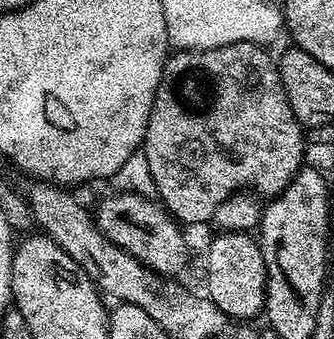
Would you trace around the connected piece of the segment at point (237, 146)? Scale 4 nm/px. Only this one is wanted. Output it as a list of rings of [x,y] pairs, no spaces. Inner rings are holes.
[[[238,42],[212,50],[196,50],[194,52],[175,52],[168,57],[163,66],[163,75],[159,81],[159,87],[153,100],[153,108],[149,112],[147,131],[143,137],[141,153],[145,160],[149,160],[149,172],[151,173],[151,186],[168,214],[180,223],[187,222],[211,222],[211,214],[217,212],[217,204],[221,204],[231,194],[236,192],[251,191],[264,199],[270,200],[279,194],[297,176],[297,172],[304,169],[303,142],[305,135],[297,116],[293,116],[293,108],[289,108],[289,100],[285,96],[285,88],[281,84],[279,68],[274,57],[266,54],[264,47],[257,42]]]

